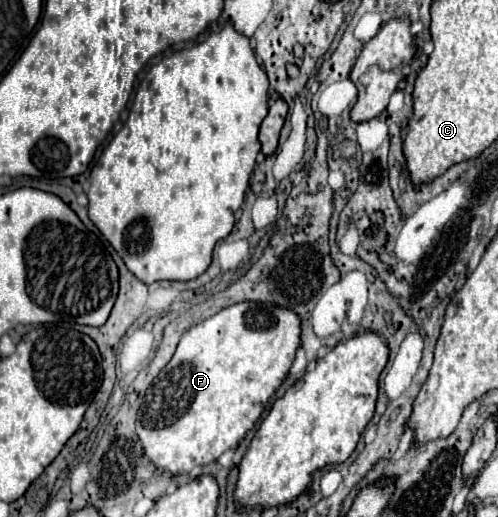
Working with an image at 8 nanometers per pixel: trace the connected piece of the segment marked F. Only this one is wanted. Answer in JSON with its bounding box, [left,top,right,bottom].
[136,301,300,475]

